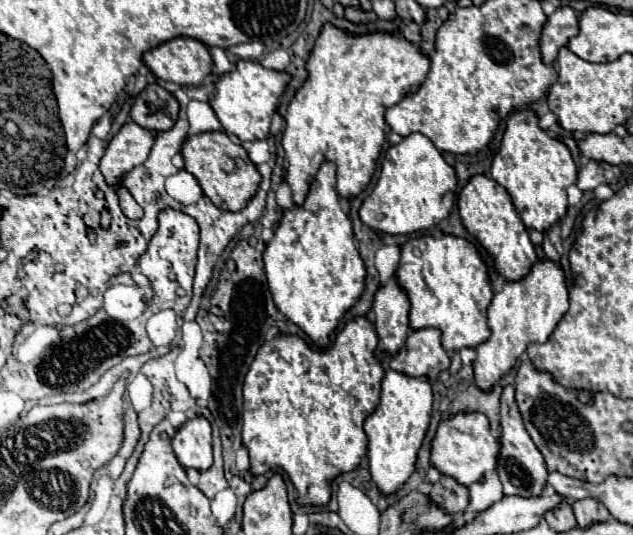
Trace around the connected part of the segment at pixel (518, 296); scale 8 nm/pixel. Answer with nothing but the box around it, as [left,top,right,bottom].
[473,260,569,392]

